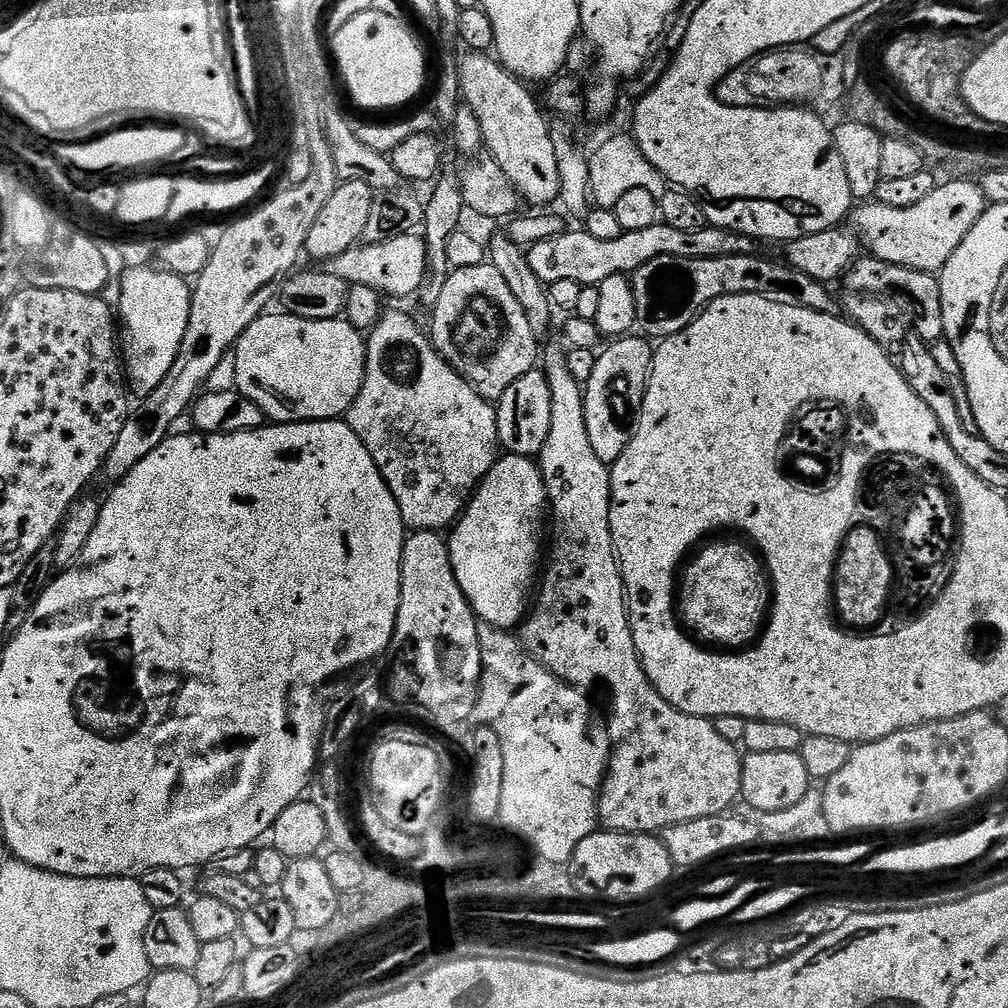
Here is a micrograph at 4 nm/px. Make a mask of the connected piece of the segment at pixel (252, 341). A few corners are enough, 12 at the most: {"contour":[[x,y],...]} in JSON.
{"contour":[[263,314],[236,388],[277,424],[338,420],[368,346],[347,319]]}

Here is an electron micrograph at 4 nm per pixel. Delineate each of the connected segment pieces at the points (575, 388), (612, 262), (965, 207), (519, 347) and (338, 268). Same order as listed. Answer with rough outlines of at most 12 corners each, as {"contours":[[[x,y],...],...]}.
{"contours":[[[543,353],[552,561],[519,629],[604,688],[598,817],[660,834],[741,795],[741,753],[670,706],[634,646],[612,473]],[[657,222],[610,242],[565,230],[527,249],[547,286],[598,286],[654,258],[752,252],[754,240]],[[979,183],[937,185],[906,210],[854,212],[882,262],[938,274],[974,230]],[[492,263],[450,271],[432,345],[486,401],[537,367]],[[416,234],[364,242],[327,261],[349,285],[415,297],[428,272]]]}

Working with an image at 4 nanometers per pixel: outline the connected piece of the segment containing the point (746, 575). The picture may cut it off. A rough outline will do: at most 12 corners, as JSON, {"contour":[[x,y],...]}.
{"contour":[[705,543],[679,577],[697,641],[759,641],[772,577],[747,543]]}

